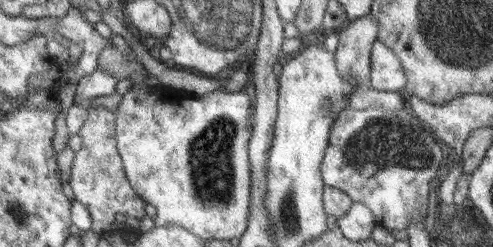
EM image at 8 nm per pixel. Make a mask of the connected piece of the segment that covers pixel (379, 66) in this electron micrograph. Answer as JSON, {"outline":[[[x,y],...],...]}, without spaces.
{"outline":[[[382,41],[372,45],[370,77],[371,88],[380,92],[400,92],[408,83],[399,56]]]}

